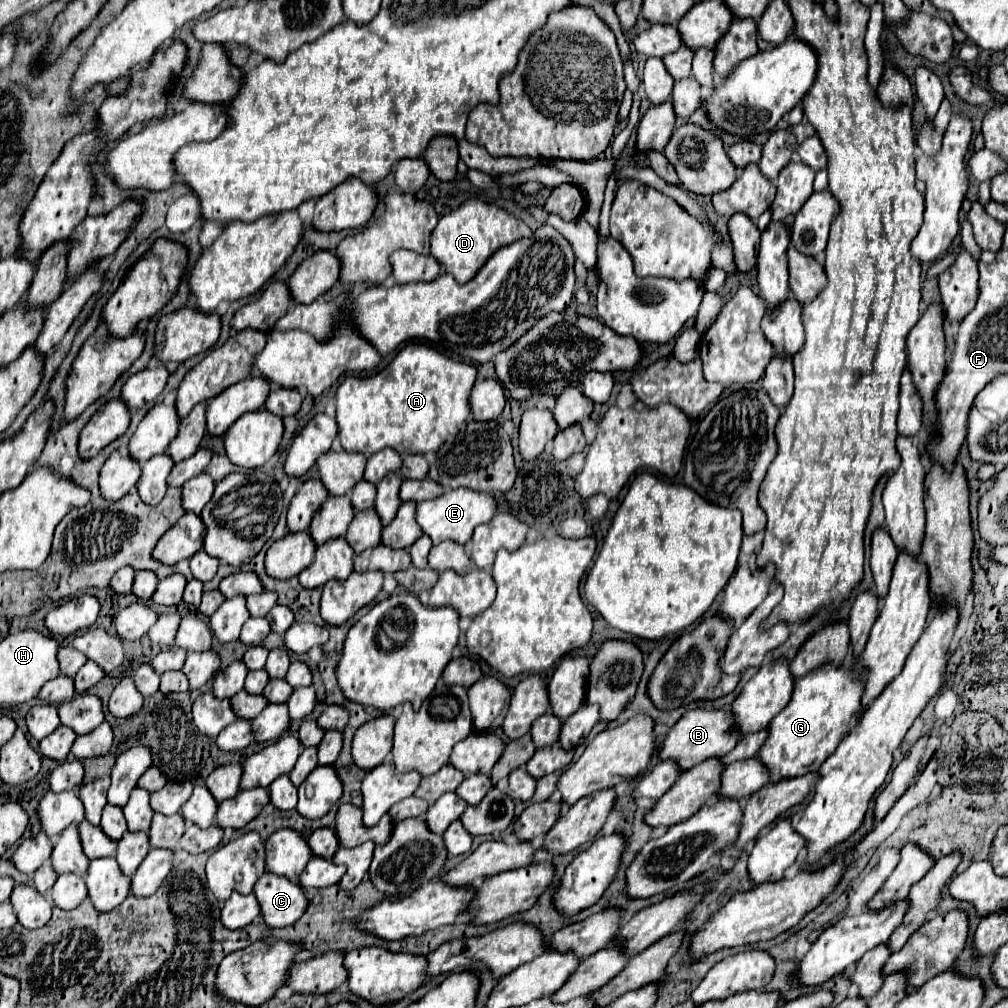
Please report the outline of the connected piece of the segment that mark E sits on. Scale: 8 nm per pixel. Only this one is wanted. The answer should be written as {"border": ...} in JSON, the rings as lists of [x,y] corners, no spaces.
{"border":[[[451,489],[441,497],[421,501],[417,505],[417,523],[421,525],[423,533],[433,539],[433,545],[439,545],[445,539],[467,543],[473,537],[473,529],[481,523],[489,523],[497,513],[497,501],[491,493],[477,493],[473,489]]]}

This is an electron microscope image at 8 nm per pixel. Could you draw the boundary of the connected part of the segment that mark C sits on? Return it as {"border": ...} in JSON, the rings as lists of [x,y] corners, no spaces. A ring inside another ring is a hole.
{"border":[[[265,873],[255,885],[261,913],[269,927],[287,927],[305,913],[305,891],[287,877]]]}

